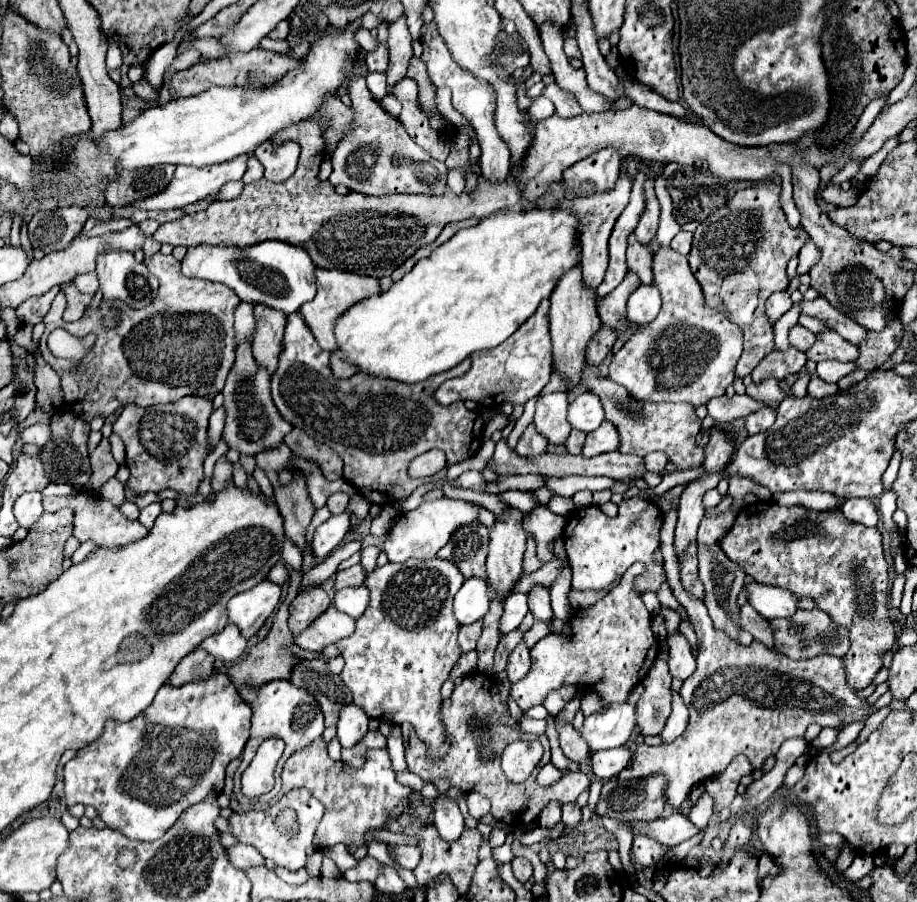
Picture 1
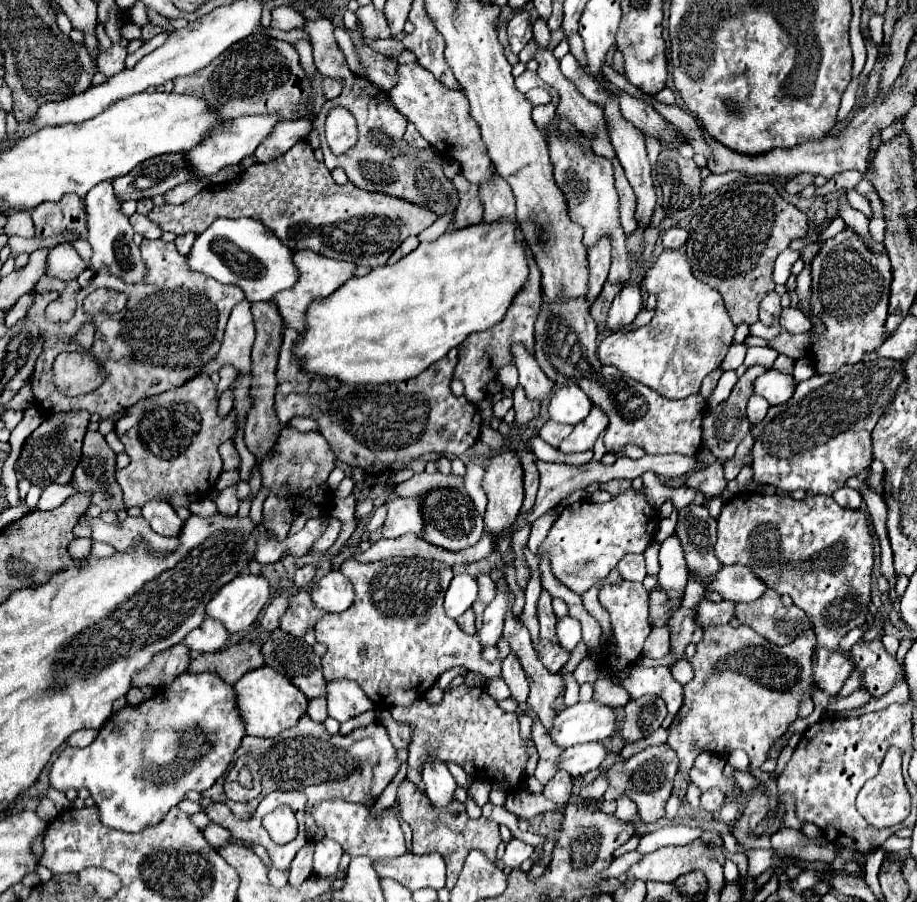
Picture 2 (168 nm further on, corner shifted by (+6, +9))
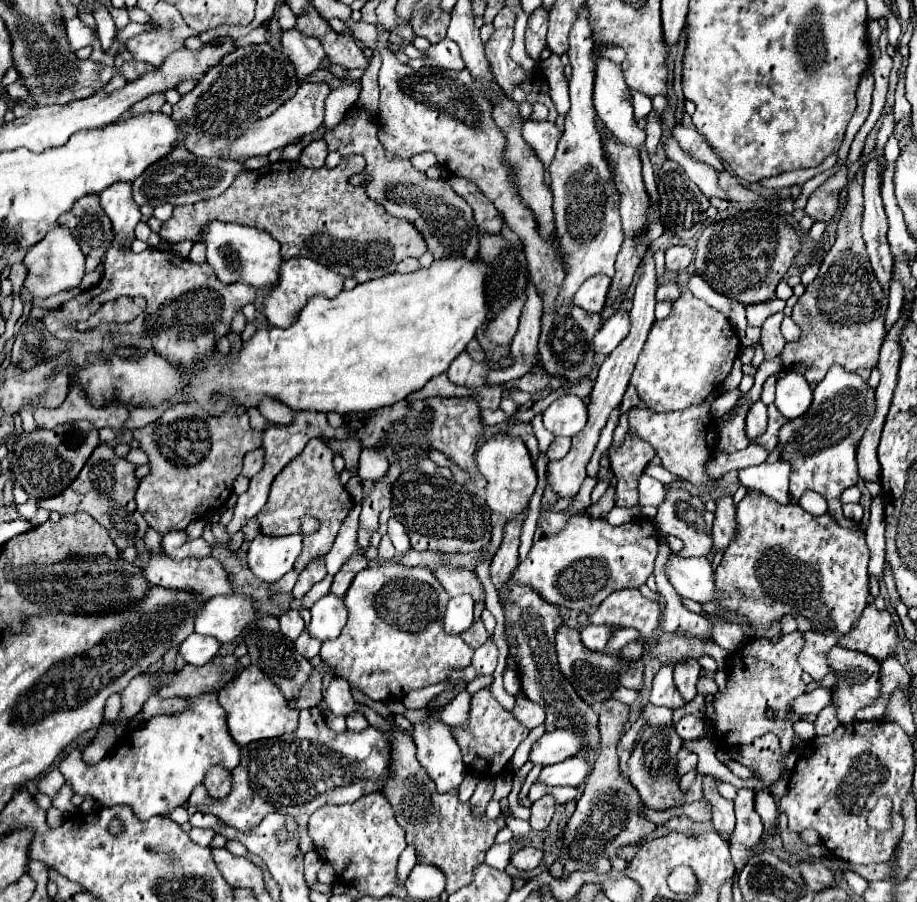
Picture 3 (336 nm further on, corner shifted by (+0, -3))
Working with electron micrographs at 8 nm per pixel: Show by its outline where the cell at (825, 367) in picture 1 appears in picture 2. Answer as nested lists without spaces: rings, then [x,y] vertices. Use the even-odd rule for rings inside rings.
[[[779,355],[773,364],[773,369],[776,369],[785,374],[792,374],[795,360],[785,356]]]

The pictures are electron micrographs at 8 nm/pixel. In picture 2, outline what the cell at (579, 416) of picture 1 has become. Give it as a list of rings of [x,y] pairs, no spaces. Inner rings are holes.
[[[562,387],[558,389],[548,405],[548,413],[552,421],[576,425],[588,417],[592,409],[592,401],[580,387]]]

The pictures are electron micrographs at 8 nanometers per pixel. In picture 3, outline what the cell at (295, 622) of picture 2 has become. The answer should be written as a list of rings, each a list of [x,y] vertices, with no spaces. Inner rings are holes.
[[[290,609],[290,611],[286,611],[286,613],[282,613],[280,615],[280,631],[288,637],[288,639],[296,639],[302,631],[304,631],[304,627],[306,627],[306,623],[302,621],[302,617],[300,617],[300,613],[296,611],[296,609]]]

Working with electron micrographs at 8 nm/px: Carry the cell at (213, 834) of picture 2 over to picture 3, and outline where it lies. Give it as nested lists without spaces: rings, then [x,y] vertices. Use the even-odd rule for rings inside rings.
[[[192,827],[192,829],[188,831],[188,837],[190,837],[194,843],[198,843],[198,845],[208,847],[210,841],[212,841],[212,837],[214,837],[214,831],[212,831],[212,829],[196,829],[196,827]]]

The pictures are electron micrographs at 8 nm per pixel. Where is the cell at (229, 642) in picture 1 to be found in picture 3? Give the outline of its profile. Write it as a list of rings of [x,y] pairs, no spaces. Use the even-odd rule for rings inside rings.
[[[192,633],[180,645],[180,655],[190,665],[204,665],[204,663],[208,663],[218,653],[218,649],[220,649],[220,643],[216,639]]]

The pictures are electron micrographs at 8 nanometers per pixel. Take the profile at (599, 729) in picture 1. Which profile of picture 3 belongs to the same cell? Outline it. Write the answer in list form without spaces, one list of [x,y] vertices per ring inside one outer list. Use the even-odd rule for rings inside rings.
[[[556,729],[552,733],[544,733],[538,741],[532,743],[528,761],[534,765],[554,765],[568,757],[574,757],[582,749],[580,735],[574,735],[568,729]]]

